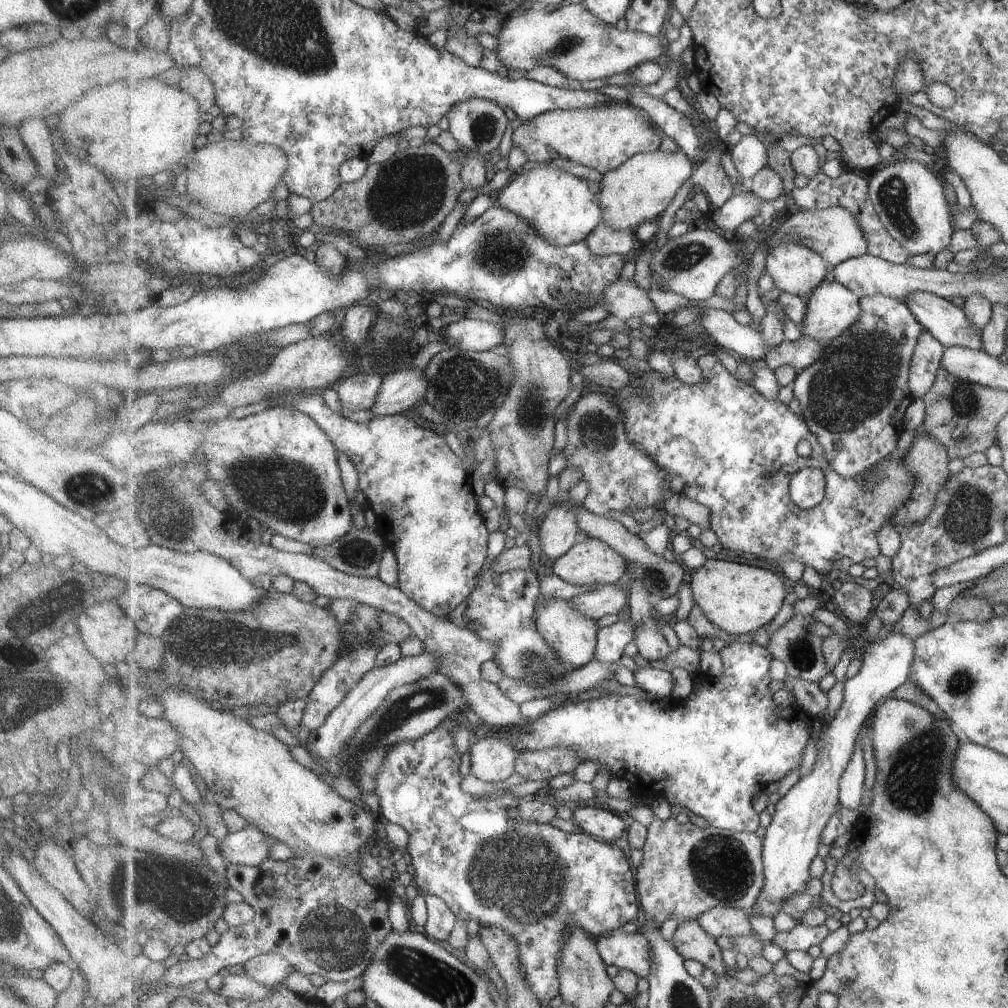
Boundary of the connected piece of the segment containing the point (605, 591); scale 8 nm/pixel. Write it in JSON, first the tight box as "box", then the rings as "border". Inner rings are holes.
{"box":[571,584,629,620],"border":[[[609,584],[601,585],[597,590],[576,595],[571,600],[581,614],[585,612],[589,618],[599,620],[599,618],[603,618],[607,614],[620,615],[621,610],[625,606],[629,606],[629,595],[628,585]]]}

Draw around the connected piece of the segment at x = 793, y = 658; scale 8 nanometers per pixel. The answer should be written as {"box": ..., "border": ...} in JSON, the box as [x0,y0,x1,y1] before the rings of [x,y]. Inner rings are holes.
{"box":[769,612,832,682],"border":[[[796,612],[775,632],[770,633],[769,650],[773,654],[773,658],[780,660],[786,665],[787,674],[806,680],[807,682],[819,682],[828,674],[831,675],[832,669],[827,666],[827,658],[825,658],[825,649],[823,648],[823,637],[813,632],[809,626],[817,622],[817,618],[811,614],[799,614]]]}

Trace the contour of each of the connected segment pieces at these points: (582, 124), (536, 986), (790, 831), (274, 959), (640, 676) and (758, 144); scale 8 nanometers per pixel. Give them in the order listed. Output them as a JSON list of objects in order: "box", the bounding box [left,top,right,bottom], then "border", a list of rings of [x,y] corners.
[{"box":[513,100,663,174],"border":[[[613,100],[607,102],[605,106],[597,108],[585,108],[585,110],[552,110],[543,113],[529,122],[524,122],[513,132],[513,144],[521,149],[531,164],[565,159],[597,170],[601,174],[607,174],[627,160],[639,153],[652,153],[658,151],[663,144],[663,136],[647,118],[639,114],[635,106],[631,106],[629,101],[623,104],[615,104]]]},{"box":[377,717,642,1006],"border":[[[447,717],[441,726],[436,726],[435,730],[423,738],[411,740],[411,742],[405,740],[403,744],[397,744],[391,748],[391,752],[387,754],[387,762],[381,766],[379,776],[377,776],[379,778],[377,780],[377,796],[380,800],[380,813],[387,821],[398,824],[408,833],[409,840],[404,852],[414,877],[413,885],[417,891],[445,900],[457,919],[472,920],[477,922],[480,927],[493,926],[493,928],[513,934],[515,940],[519,942],[519,960],[521,960],[521,974],[525,978],[525,984],[531,988],[533,994],[537,995],[541,1006],[549,1006],[549,1002],[555,996],[560,995],[562,975],[559,974],[559,966],[563,964],[563,950],[567,948],[567,942],[571,940],[571,926],[579,926],[579,930],[585,930],[597,942],[599,938],[607,938],[607,934],[611,934],[613,930],[621,930],[625,923],[637,924],[642,919],[640,898],[635,886],[635,870],[633,870],[631,862],[628,866],[625,852],[615,843],[605,842],[585,832],[567,833],[547,823],[521,818],[521,814],[517,813],[521,806],[520,800],[515,798],[511,792],[505,794],[503,798],[491,798],[491,800],[465,793],[465,790],[461,788],[463,774],[459,772],[461,754],[457,750],[453,732],[449,732],[455,728],[456,717],[449,719]]]},{"box":[751,632,916,918],"border":[[[889,632],[884,640],[875,639],[865,649],[863,668],[855,678],[844,682],[841,707],[825,729],[825,746],[816,756],[811,772],[798,780],[775,804],[776,810],[763,837],[763,864],[766,866],[765,886],[751,912],[774,918],[782,912],[783,903],[797,894],[807,893],[811,884],[809,866],[819,854],[821,834],[835,814],[840,797],[843,774],[855,754],[861,726],[882,700],[901,688],[913,670],[916,639],[901,632]]]},{"box":[242,954,295,986],"border":[[[262,954],[254,956],[242,966],[244,974],[257,980],[259,984],[271,986],[284,984],[286,978],[295,972],[295,967],[290,960],[285,960],[275,954]]]},{"box":[633,666,675,699],"border":[[[635,666],[633,674],[637,686],[649,695],[657,699],[671,698],[675,690],[675,676],[671,672],[654,668],[652,666]]]},{"box":[727,135,768,182],"border":[[[743,135],[734,147],[727,147],[727,150],[733,160],[734,168],[745,182],[749,182],[768,166],[768,148],[757,136]]]}]

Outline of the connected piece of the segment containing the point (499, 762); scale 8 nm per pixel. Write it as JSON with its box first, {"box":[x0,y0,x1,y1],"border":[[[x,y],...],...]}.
{"box":[470,728,520,783],"border":[[[501,728],[493,736],[486,734],[471,746],[470,774],[483,782],[497,783],[507,780],[516,772],[520,755],[510,742],[511,733]]]}

